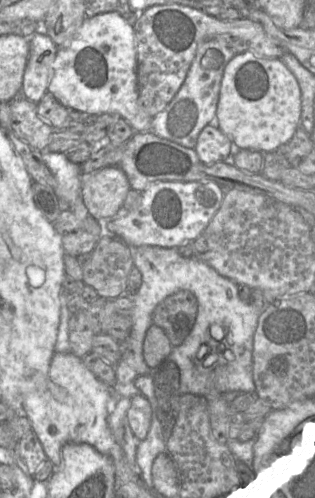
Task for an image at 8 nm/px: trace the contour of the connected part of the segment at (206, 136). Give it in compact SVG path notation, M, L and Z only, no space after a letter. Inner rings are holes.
M206 125L200 132L195 151L204 164L230 160L234 153L234 144L231 139L218 127Z

